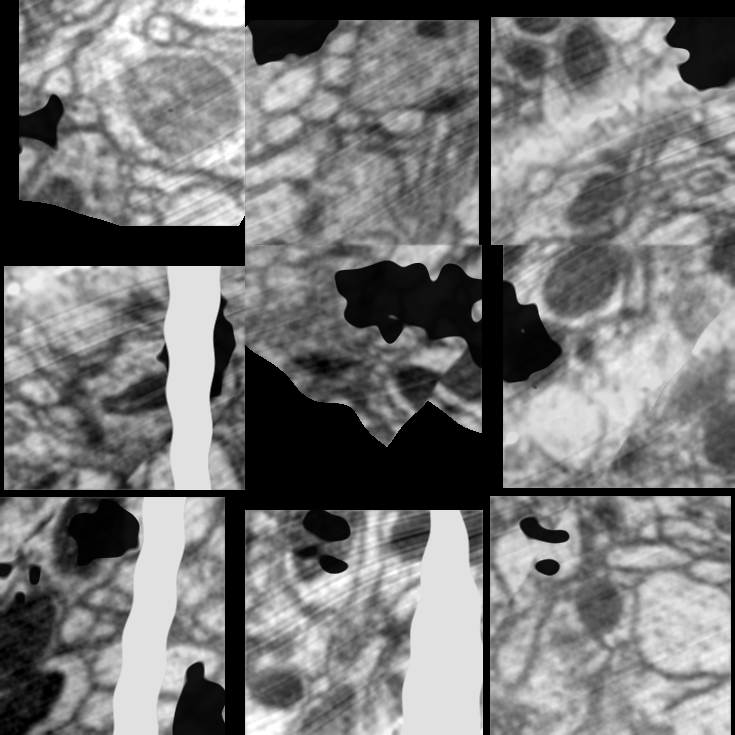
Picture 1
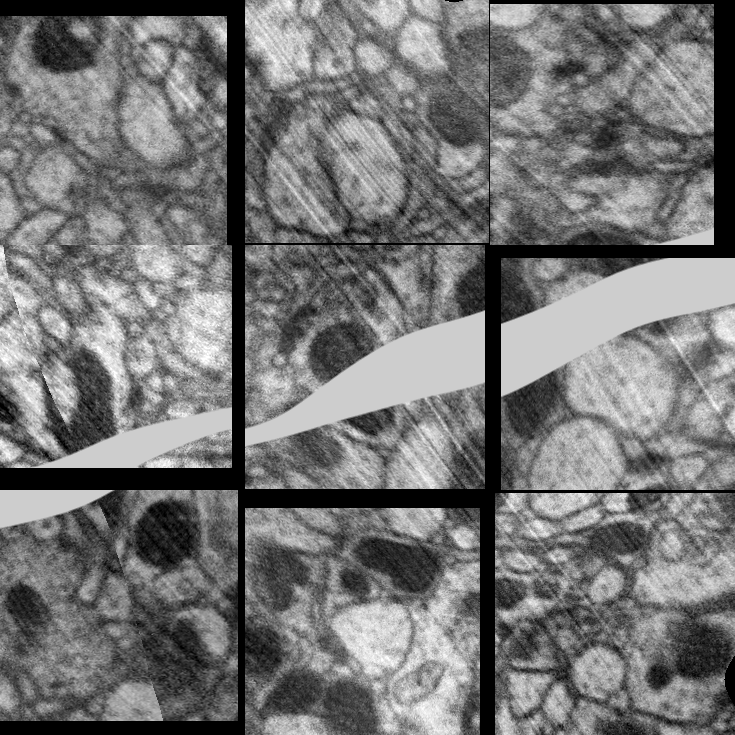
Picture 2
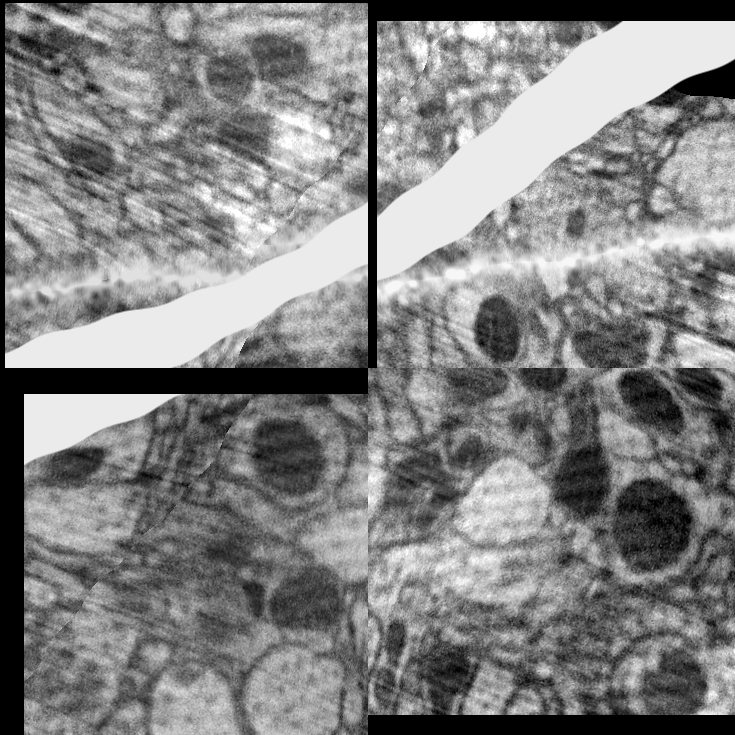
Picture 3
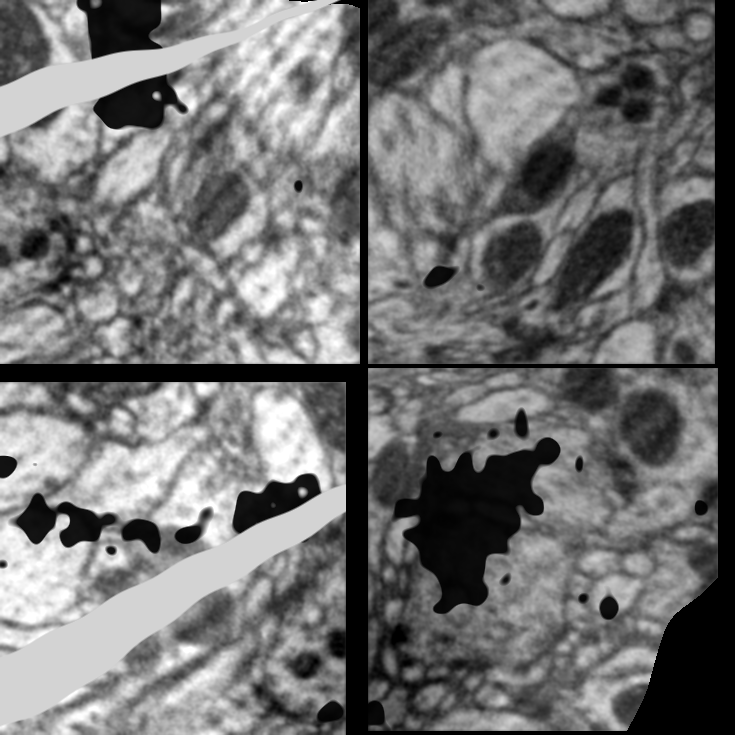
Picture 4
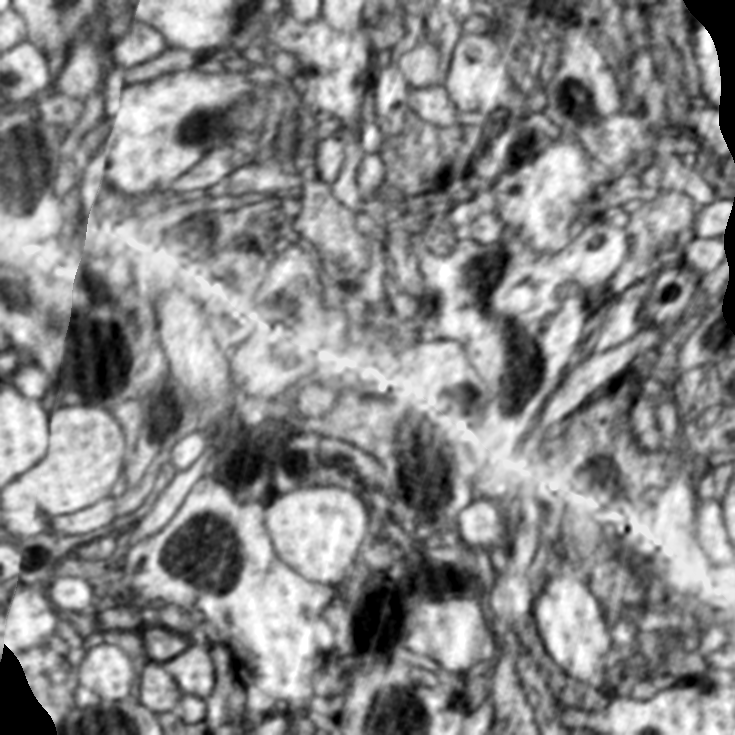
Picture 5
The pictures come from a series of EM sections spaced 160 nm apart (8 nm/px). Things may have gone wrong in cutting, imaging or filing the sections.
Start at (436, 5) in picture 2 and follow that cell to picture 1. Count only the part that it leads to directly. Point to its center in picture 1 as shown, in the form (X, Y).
(100, 711)

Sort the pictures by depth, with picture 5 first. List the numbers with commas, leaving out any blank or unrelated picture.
5, 2, 3, 1, 4

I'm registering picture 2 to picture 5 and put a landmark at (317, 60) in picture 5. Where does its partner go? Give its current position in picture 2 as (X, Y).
(182, 148)

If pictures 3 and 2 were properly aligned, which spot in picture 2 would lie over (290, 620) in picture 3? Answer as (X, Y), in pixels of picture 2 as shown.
(514, 469)

